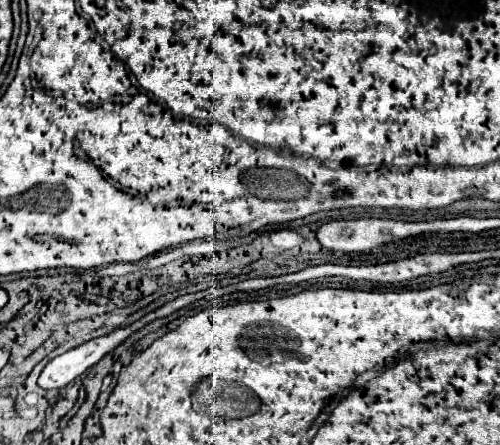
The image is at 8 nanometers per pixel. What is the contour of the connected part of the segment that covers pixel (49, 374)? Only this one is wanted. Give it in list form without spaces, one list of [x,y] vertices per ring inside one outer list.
[[[210,288],[177,297],[174,299],[174,302],[168,302],[166,306],[162,306],[162,308],[158,308],[158,310],[146,314],[144,318],[140,318],[138,322],[134,322],[134,324],[130,324],[130,326],[126,326],[126,328],[118,328],[118,330],[114,330],[114,332],[110,332],[110,334],[106,334],[106,336],[94,338],[94,340],[90,340],[90,342],[84,342],[84,344],[80,344],[80,346],[76,346],[76,348],[72,348],[72,350],[60,354],[60,356],[56,356],[56,358],[52,358],[52,360],[44,366],[44,370],[42,370],[40,378],[38,378],[38,386],[44,388],[44,390],[52,390],[52,388],[62,388],[62,386],[66,386],[68,382],[72,382],[72,380],[76,380],[80,374],[84,374],[88,368],[92,368],[94,364],[98,364],[106,354],[110,354],[118,344],[122,344],[126,338],[130,338],[136,330],[140,330],[140,328],[146,326],[148,322],[152,322],[152,320],[156,320],[156,318],[164,318],[164,316],[172,314],[174,310],[179,310],[196,300],[203,299],[208,294],[210,295]]]

